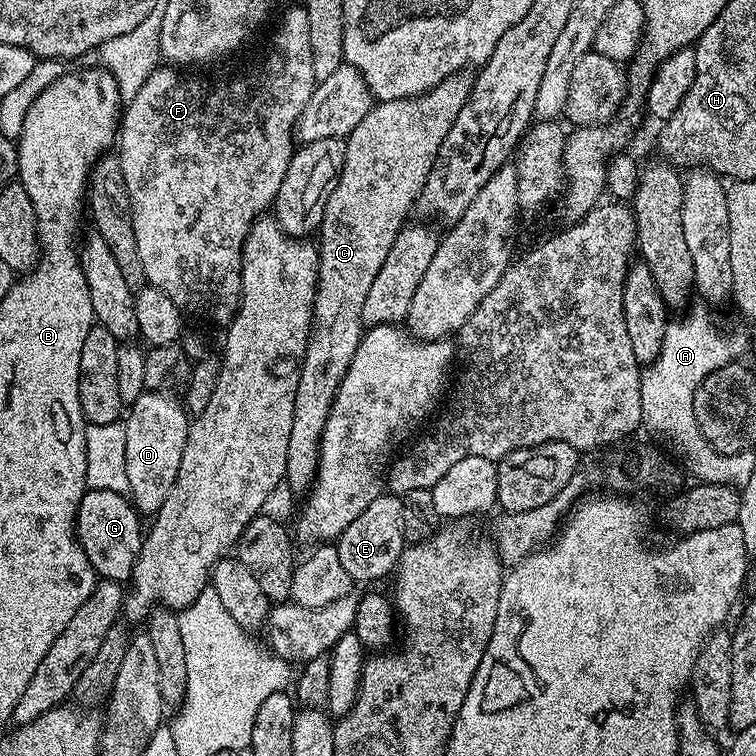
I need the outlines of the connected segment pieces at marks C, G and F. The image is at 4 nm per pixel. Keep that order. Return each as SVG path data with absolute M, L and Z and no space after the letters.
M465 70L438 82L438 86L421 96L373 103L366 118L362 118L362 122L358 122L358 126L354 126L354 130L343 141L342 174L338 178L338 186L334 186L326 202L324 217L318 229L320 281L316 283L312 311L314 327L304 355L304 365L300 367L298 390L294 394L294 426L290 429L290 450L286 458L287 487L292 487L294 491L300 492L299 494L307 493L316 479L320 461L320 439L322 430L326 430L330 406L338 394L342 378L346 378L346 370L350 370L350 362L354 362L360 337L366 331L362 318L366 293L370 290L378 270L382 270L382 262L386 262L386 254L390 254L394 238L398 238L406 221L411 217L408 215L413 215L416 199L422 194L422 186L426 186L426 178L434 166L434 158L438 158L438 150L442 150L442 142L446 142L450 126L454 126L454 118L458 118L462 106L466 106L466 98L470 98L473 79L473 73Z
M88 488L76 515L76 536L80 539L86 558L90 558L97 577L124 582L131 577L138 562L142 527L141 513L137 512L131 499L125 493L114 490Z
M302 6L292 8L280 20L276 33L272 36L272 49L264 60L264 65L249 76L240 76L237 80L216 80L211 84L208 80L199 80L196 76L183 76L176 66L157 66L142 82L142 90L130 101L122 112L118 125L118 155L122 166L122 178L126 178L126 190L132 203L132 221L134 222L134 238L138 242L138 258L142 258L142 270L145 281L151 287L162 290L180 308L181 313L201 316L204 320L213 320L216 324L227 326L236 317L240 309L240 291L242 290L242 254L244 243L252 223L260 219L275 205L278 190L282 190L282 178L286 178L286 166L290 166L290 158L294 151L296 123L306 110L306 102L310 102L310 94L316 89L316 71L310 58L310 26L306 18L306 10Z

